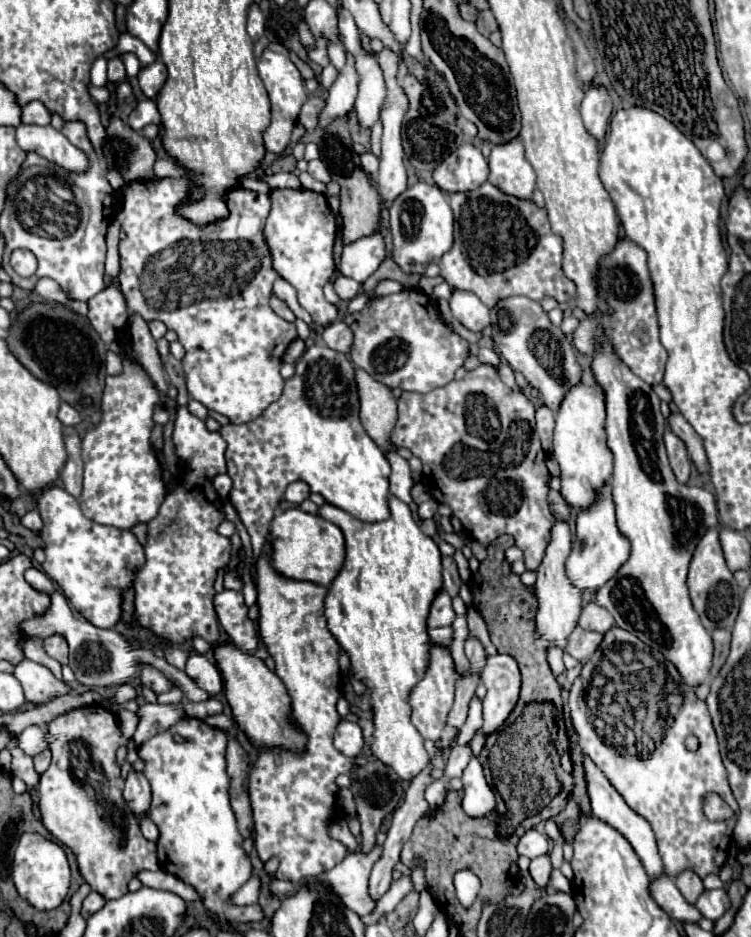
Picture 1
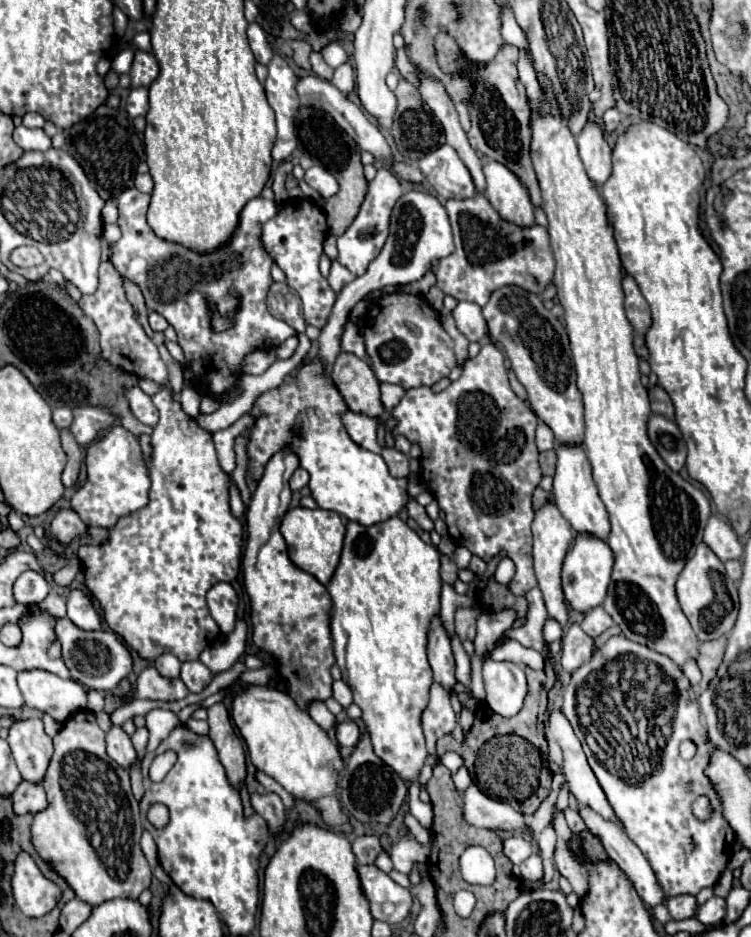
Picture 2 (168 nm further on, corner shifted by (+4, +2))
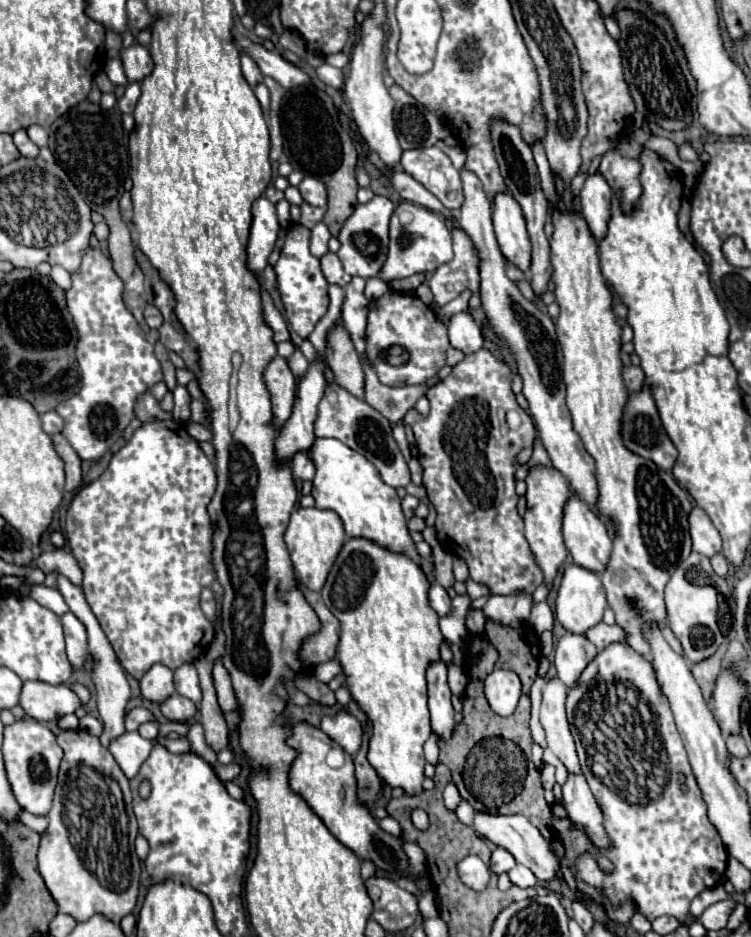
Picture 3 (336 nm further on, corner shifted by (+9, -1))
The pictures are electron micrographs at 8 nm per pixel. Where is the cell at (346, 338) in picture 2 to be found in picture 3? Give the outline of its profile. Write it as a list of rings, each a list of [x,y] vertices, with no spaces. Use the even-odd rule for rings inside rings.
[[[364,365],[366,385],[364,385],[364,399],[380,411],[388,421],[398,423],[404,415],[416,405],[416,401],[426,394],[430,388],[424,385],[386,387],[378,381],[376,371],[370,365]]]

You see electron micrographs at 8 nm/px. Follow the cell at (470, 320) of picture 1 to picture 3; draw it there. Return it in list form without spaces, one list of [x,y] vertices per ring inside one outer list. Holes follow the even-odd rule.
[[[468,311],[452,315],[448,321],[448,339],[450,345],[458,351],[462,351],[464,355],[470,355],[478,349],[482,349],[482,331],[480,327],[474,323],[472,315]]]

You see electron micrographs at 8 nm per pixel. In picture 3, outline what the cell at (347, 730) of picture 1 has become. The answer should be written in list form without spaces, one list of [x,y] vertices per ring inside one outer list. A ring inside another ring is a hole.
[[[338,711],[336,715],[326,715],[322,719],[320,729],[332,741],[336,741],[344,751],[348,751],[350,755],[356,755],[356,751],[360,749],[362,725],[360,725],[360,721],[352,713]]]

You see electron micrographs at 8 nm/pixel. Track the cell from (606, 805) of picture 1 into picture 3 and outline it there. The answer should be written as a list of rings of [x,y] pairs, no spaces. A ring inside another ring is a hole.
[[[552,677],[544,685],[540,725],[544,727],[550,751],[566,765],[570,773],[580,773],[578,755],[576,755],[572,733],[570,733],[570,723],[566,719],[566,707],[564,707],[566,693],[568,693],[568,687],[564,687],[564,683],[560,683],[558,677]]]

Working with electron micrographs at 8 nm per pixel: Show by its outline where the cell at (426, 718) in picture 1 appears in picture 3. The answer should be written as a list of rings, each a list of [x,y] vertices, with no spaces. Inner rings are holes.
[[[430,735],[430,739],[424,743],[424,755],[426,755],[426,761],[436,765],[438,763],[438,741],[434,735]]]

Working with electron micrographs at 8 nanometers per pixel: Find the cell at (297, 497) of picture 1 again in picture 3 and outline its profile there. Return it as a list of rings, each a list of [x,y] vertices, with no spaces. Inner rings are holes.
[[[298,451],[292,457],[292,471],[294,471],[294,479],[300,479],[300,481],[310,481],[314,477],[316,469],[312,459],[308,457],[308,451]]]

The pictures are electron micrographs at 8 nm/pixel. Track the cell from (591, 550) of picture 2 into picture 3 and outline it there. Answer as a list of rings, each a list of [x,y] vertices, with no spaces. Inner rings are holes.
[[[570,565],[562,575],[556,597],[556,619],[562,623],[562,627],[570,633],[584,635],[588,629],[592,629],[596,623],[602,621],[604,609],[606,609],[606,595],[600,577],[588,569]]]

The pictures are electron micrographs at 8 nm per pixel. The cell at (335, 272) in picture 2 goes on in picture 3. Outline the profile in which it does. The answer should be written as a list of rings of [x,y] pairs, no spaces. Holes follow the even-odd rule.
[[[328,251],[320,259],[320,263],[322,263],[322,273],[324,273],[324,277],[326,277],[328,283],[336,283],[340,287],[346,287],[350,283],[350,275],[344,271],[344,267],[342,267],[342,263],[340,263],[340,259],[338,259],[336,253]]]

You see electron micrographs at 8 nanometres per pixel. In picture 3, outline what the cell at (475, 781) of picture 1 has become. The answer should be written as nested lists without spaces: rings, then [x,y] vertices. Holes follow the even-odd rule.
[[[476,813],[474,817],[474,829],[480,837],[492,841],[498,847],[504,847],[508,853],[514,855],[516,863],[526,865],[538,881],[550,881],[556,877],[558,873],[558,857],[554,853],[554,849],[550,847],[550,843],[542,837],[542,833],[524,817],[524,815],[502,815],[502,817],[494,817],[488,813]]]

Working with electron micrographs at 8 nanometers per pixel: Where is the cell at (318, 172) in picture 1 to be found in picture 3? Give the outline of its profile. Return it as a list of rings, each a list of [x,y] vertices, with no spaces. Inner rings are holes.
[[[304,177],[304,181],[298,185],[298,191],[308,205],[326,207],[326,187],[324,183],[320,183],[320,179]]]

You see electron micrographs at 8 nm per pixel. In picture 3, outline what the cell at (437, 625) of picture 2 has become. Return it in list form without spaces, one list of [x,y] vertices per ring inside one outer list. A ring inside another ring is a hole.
[[[436,661],[428,669],[428,711],[432,733],[440,739],[450,739],[454,731],[454,709],[450,703],[450,687],[446,681],[446,665]]]

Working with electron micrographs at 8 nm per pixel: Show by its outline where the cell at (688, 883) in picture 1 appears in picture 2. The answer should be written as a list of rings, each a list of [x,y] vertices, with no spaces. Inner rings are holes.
[[[689,894],[669,898],[669,902],[667,902],[667,908],[675,920],[685,920],[685,918],[695,916],[695,906],[697,906],[697,898],[689,896]]]

